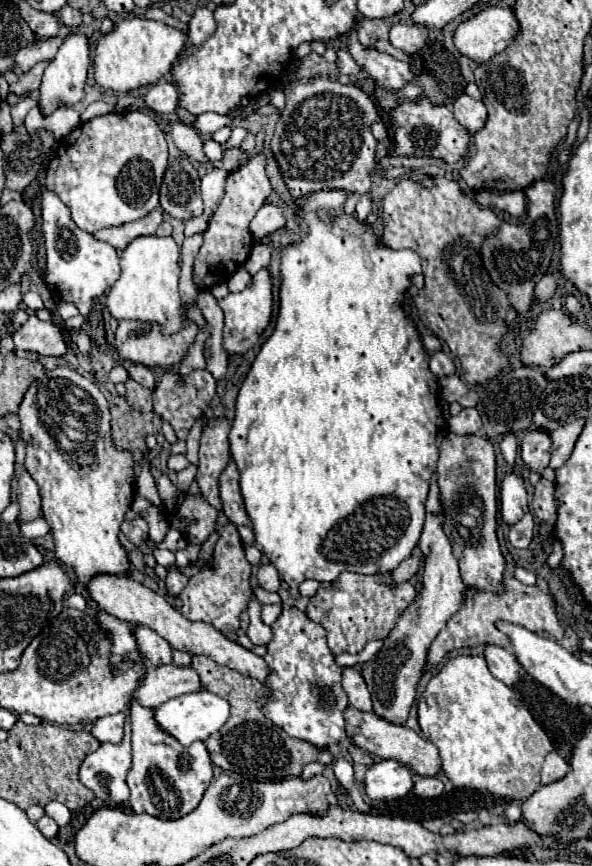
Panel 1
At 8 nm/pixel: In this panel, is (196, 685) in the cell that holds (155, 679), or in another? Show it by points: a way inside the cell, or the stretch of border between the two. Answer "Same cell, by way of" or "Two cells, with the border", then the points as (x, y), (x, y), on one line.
Same cell, by way of (166, 686)

